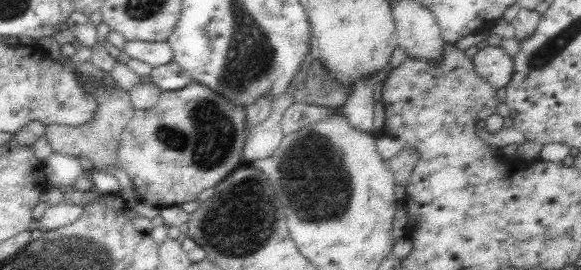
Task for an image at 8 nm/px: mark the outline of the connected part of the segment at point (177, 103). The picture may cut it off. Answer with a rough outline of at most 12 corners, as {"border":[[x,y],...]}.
{"border":[[194,81],[135,109],[118,168],[144,203],[197,200],[239,164],[243,107]]}

